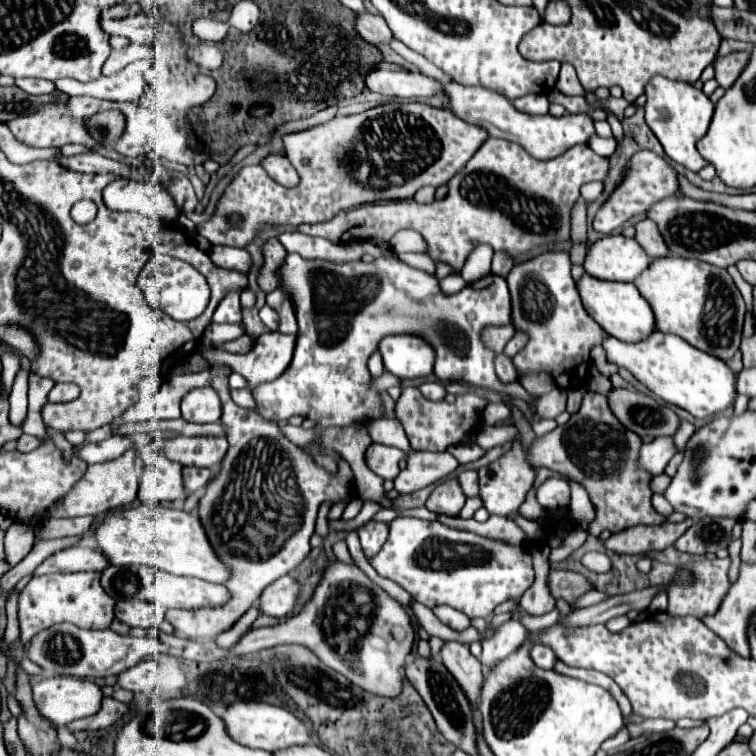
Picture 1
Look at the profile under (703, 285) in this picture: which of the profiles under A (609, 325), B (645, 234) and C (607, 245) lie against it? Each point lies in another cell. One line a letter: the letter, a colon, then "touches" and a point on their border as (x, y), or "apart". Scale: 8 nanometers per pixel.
A: touches (647, 302)
B: touches (660, 257)
C: touches (642, 271)

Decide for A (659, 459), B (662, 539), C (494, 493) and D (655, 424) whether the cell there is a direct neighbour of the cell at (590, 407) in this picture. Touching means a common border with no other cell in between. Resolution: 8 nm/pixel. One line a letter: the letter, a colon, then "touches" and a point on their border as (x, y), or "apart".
A: touches (640, 464)
B: touches (639, 524)
C: touches (530, 462)
D: touches (620, 420)

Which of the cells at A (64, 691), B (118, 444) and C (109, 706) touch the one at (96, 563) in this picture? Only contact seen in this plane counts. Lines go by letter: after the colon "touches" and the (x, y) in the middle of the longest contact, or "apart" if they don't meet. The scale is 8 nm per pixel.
A: apart
B: apart
C: apart

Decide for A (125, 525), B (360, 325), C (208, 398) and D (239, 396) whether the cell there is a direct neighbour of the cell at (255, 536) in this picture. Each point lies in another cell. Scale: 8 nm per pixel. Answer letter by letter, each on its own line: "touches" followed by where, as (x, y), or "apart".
A: touches (212, 546)
B: touches (265, 417)
C: touches (221, 406)
D: touches (238, 404)

